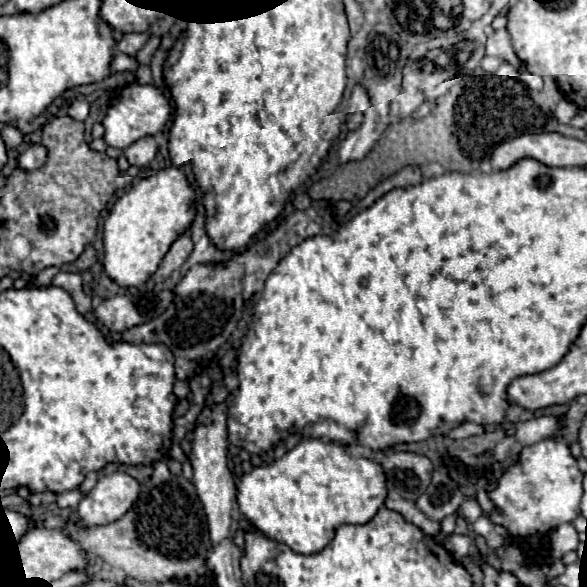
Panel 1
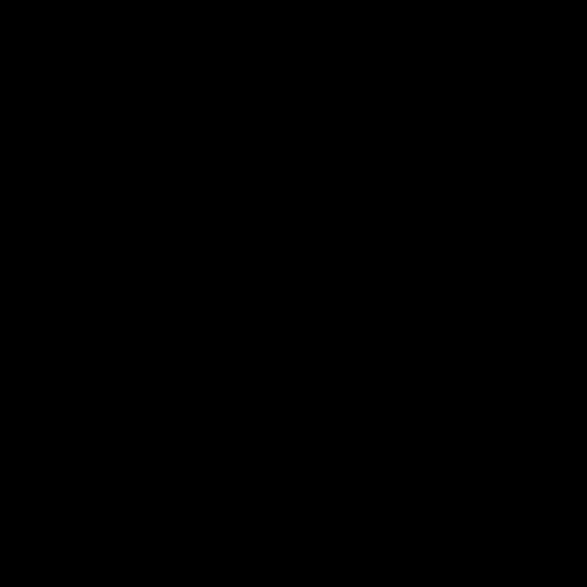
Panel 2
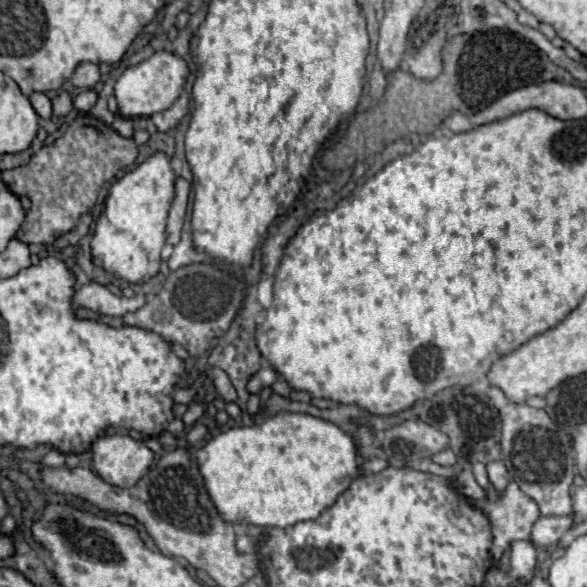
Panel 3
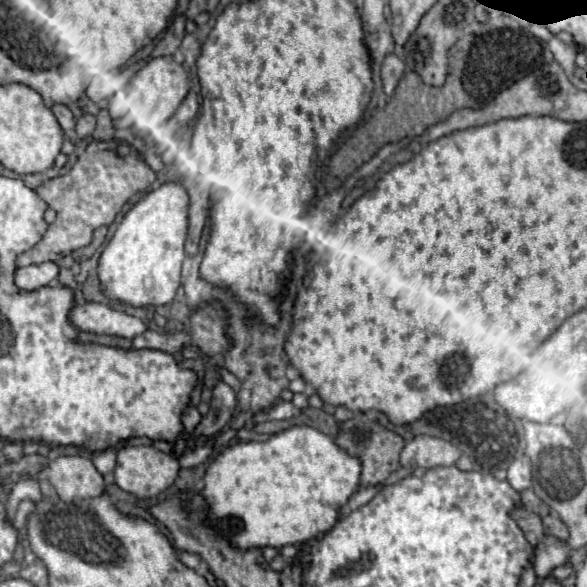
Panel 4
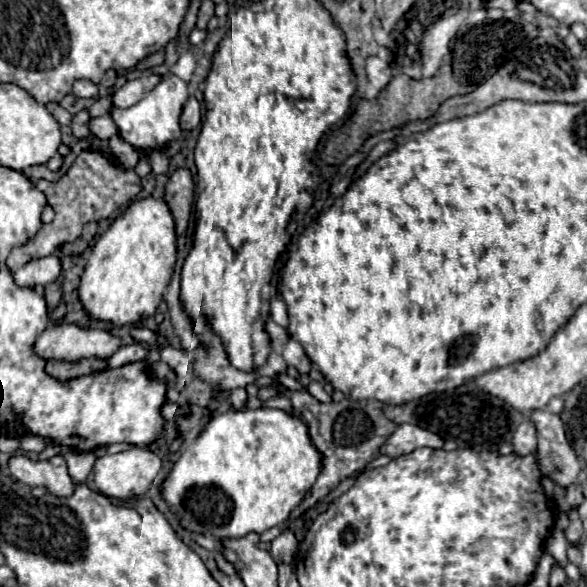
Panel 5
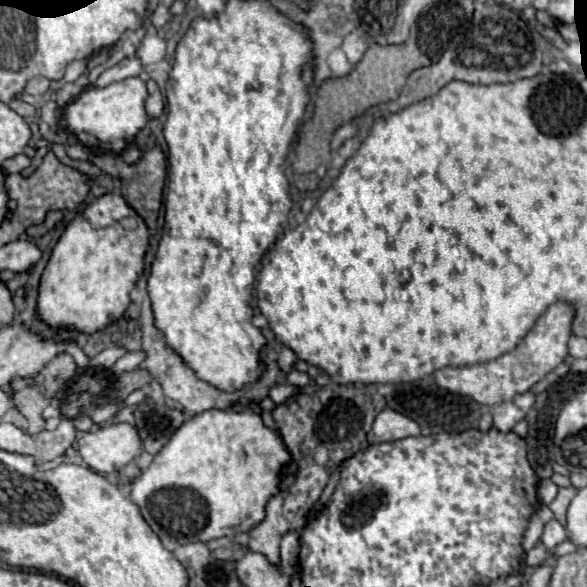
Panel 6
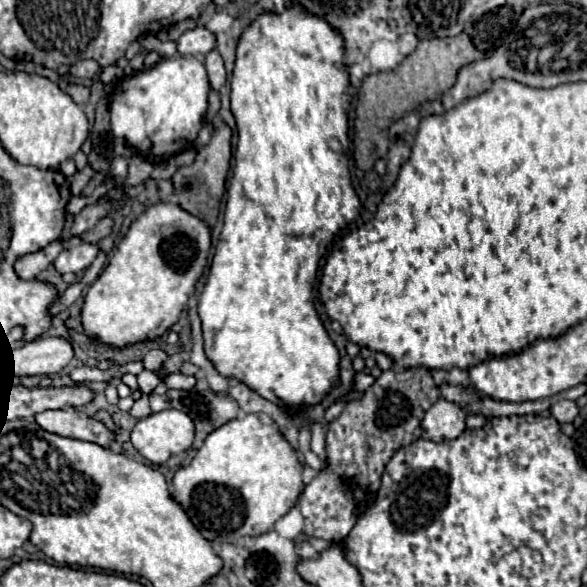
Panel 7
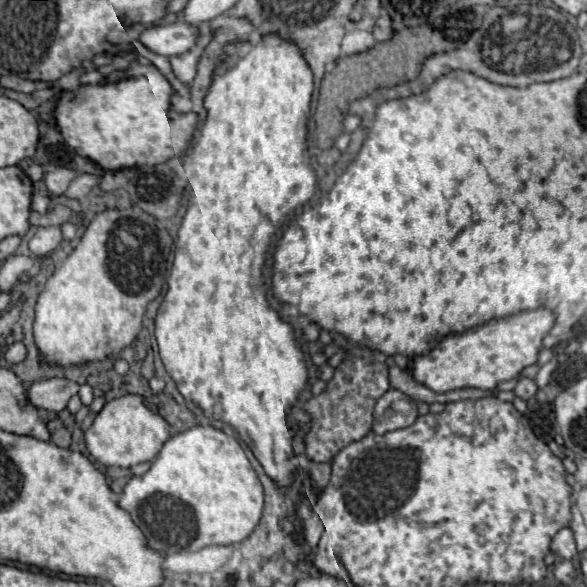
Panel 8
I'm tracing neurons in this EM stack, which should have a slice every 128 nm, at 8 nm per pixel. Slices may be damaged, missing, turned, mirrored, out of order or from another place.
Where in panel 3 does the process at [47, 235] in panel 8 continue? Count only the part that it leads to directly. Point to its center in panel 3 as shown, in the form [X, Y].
[17, 257]

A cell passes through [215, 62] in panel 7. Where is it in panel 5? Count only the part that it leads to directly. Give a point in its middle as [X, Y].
[191, 115]

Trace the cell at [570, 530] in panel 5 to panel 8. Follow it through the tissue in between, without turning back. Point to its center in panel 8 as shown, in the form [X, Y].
[564, 546]

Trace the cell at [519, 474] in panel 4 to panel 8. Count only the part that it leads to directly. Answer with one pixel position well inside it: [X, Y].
[526, 387]

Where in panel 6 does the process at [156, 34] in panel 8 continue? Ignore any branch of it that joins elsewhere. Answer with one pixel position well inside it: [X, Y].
[129, 67]

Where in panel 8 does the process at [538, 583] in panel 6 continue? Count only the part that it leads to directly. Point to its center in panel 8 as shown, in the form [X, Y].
[565, 572]

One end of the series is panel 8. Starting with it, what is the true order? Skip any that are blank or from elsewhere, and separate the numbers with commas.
8, 7, 6, 5, 4, 3, 1

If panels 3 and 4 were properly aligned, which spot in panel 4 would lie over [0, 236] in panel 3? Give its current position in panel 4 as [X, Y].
[21, 251]

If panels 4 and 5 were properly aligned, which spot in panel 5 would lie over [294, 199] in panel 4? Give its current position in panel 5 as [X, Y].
[292, 185]

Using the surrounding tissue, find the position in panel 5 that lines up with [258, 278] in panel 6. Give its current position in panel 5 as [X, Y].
[280, 263]

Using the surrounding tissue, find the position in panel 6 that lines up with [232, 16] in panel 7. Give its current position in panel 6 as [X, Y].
[170, 39]

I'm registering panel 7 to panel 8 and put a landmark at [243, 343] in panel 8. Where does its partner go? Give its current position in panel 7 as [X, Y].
[289, 331]

